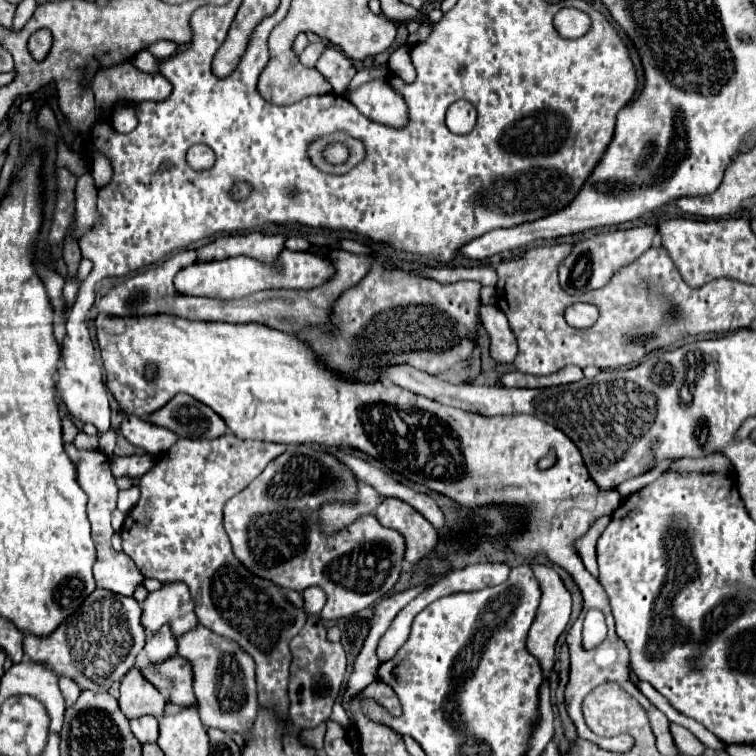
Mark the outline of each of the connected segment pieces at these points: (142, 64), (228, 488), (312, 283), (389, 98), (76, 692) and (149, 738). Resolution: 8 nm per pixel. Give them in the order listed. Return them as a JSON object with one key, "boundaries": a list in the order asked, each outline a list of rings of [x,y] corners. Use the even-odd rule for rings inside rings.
{"boundaries":[[[[142,50],[134,56],[132,64],[140,70],[140,72],[146,72],[146,74],[158,74],[158,58],[154,54],[150,54],[148,50]]],[[[234,434],[220,436],[216,440],[178,440],[160,462],[140,478],[140,500],[130,510],[122,526],[122,550],[136,562],[138,570],[146,578],[156,578],[160,582],[186,582],[196,604],[198,622],[216,634],[236,640],[256,662],[256,682],[258,682],[258,700],[284,720],[288,716],[288,666],[290,666],[290,640],[306,624],[304,608],[294,608],[284,596],[284,588],[276,588],[268,580],[258,580],[248,572],[242,562],[234,556],[228,534],[222,524],[224,504],[242,492],[268,462],[278,458],[286,450],[284,444],[258,442],[258,440],[240,440]]],[[[284,250],[280,254],[282,268],[272,270],[266,264],[248,258],[248,256],[236,256],[226,260],[212,260],[212,262],[198,262],[188,268],[182,268],[174,278],[174,288],[182,294],[190,296],[208,296],[208,298],[242,298],[250,296],[260,290],[310,290],[326,284],[336,274],[336,266],[332,258],[324,258],[312,252],[292,252]]],[[[372,80],[362,84],[346,98],[370,120],[390,128],[404,128],[408,124],[408,108],[400,94],[390,88],[388,80]]],[[[60,678],[60,690],[64,694],[64,700],[66,700],[66,706],[72,706],[76,702],[76,698],[80,696],[80,688],[78,684],[74,684],[74,680],[70,678]]],[[[142,716],[142,718],[136,718],[130,722],[132,726],[132,732],[134,736],[142,742],[142,744],[148,744],[148,742],[156,742],[158,740],[158,720],[154,716]]]]}

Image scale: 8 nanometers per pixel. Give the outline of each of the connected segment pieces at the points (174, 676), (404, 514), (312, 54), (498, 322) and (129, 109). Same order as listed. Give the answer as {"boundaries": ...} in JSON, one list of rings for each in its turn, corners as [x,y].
{"boundaries":[[[[176,654],[170,660],[164,660],[164,664],[148,664],[140,672],[154,684],[154,688],[168,696],[168,702],[182,708],[196,704],[192,690],[192,670],[182,656]]],[[[386,498],[378,506],[376,518],[382,526],[394,528],[406,538],[404,567],[411,568],[420,558],[430,554],[438,544],[438,530],[418,510],[398,498]]],[[[324,42],[308,44],[308,46],[304,48],[304,52],[300,54],[300,62],[302,62],[304,66],[314,66],[316,60],[318,60],[318,56],[322,56],[324,50],[326,50],[326,44],[324,44]]],[[[481,305],[479,317],[482,326],[490,334],[490,354],[502,364],[512,364],[518,354],[516,338],[510,332],[505,313],[496,305]]],[[[128,104],[128,106],[116,106],[116,108],[112,110],[110,124],[112,124],[114,130],[120,132],[120,134],[132,132],[132,130],[138,126],[138,116],[136,116],[134,106],[132,106],[132,104]]]]}

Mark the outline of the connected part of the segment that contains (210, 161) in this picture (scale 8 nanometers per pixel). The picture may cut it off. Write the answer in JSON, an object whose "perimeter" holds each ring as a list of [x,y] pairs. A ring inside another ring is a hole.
{"perimeter":[[[194,144],[188,152],[186,152],[186,160],[194,170],[208,170],[214,166],[216,162],[216,154],[212,148],[208,148],[206,144]]]}

